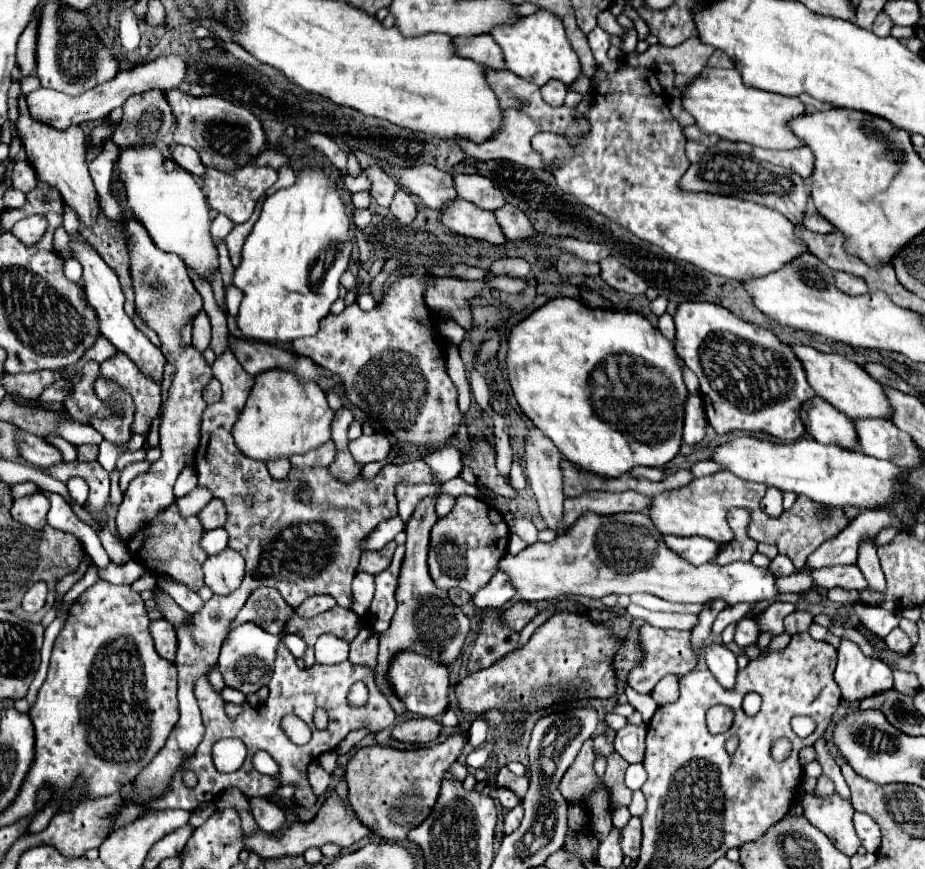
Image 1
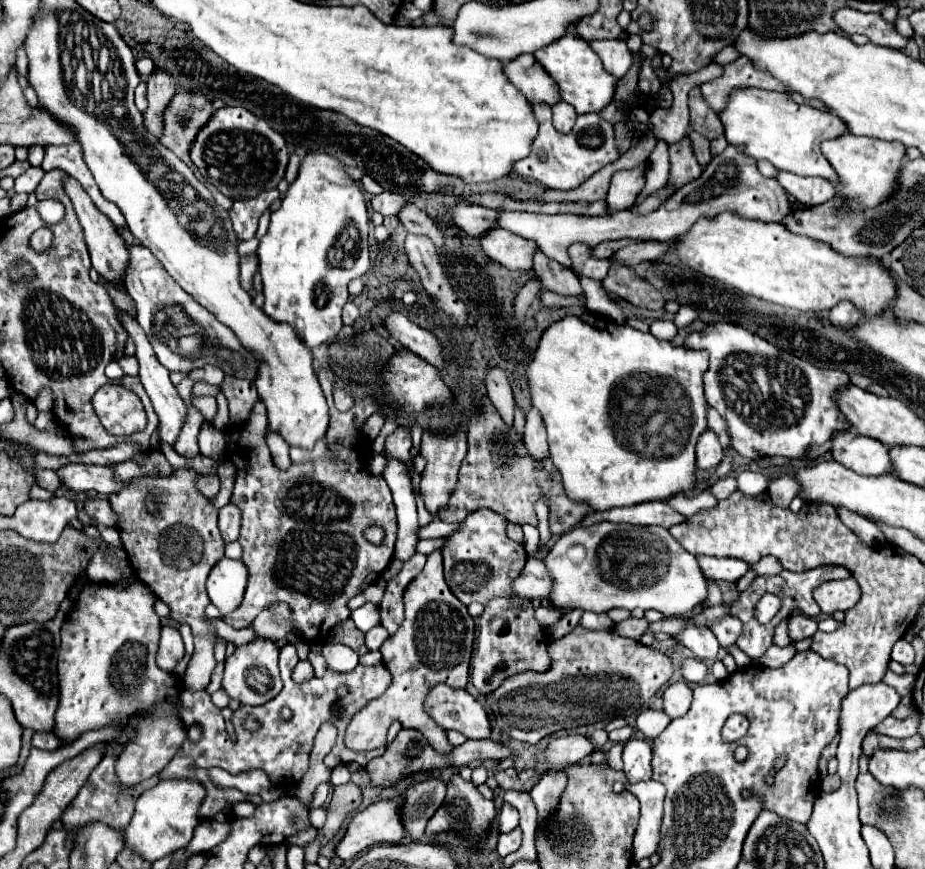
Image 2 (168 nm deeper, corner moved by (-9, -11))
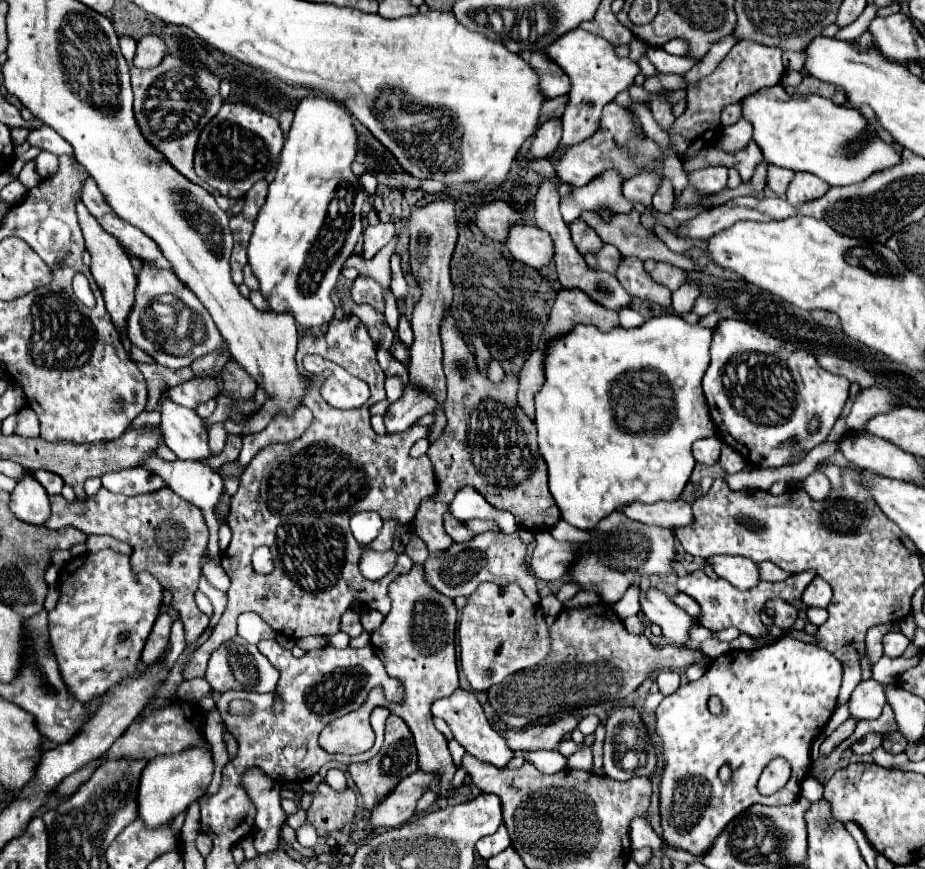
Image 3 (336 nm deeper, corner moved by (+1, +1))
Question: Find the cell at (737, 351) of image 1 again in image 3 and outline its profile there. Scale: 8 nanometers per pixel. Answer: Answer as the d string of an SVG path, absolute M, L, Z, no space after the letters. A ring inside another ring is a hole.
M724 319L718 323L710 345L710 357L712 361L702 379L702 387L708 401L710 417L716 425L716 433L728 447L736 449L750 465L760 469L790 465L802 453L808 453L816 445L824 443L850 397L850 381L846 377L826 373L816 363L812 353L790 349L780 339L738 319ZM812 415L820 417L820 431L816 435L810 435L806 431ZM790 439L794 441L794 445L786 447L786 441Z

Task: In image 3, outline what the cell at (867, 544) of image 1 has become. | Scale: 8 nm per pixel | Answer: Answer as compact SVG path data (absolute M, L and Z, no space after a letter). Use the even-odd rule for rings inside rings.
M814 469L808 477L804 477L804 479L800 481L800 487L802 487L810 497L814 497L816 501L826 499L828 493L830 493L830 481L828 481L828 477L826 477L822 471L818 471L818 469Z

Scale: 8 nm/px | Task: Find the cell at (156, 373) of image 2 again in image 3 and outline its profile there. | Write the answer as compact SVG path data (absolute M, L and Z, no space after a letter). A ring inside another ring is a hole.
M162 399L160 427L164 443L180 461L204 461L212 457L206 427L194 409L186 409L170 399Z

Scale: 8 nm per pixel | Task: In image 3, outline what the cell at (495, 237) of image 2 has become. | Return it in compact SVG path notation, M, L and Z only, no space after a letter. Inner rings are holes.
M516 225L512 227L506 243L510 255L532 269L544 269L554 259L552 237L538 229L536 225Z

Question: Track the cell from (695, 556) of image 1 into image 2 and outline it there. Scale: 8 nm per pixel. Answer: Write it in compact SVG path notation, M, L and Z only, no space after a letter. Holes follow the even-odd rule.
M696 557L696 559L704 575L714 581L736 583L750 569L750 565L732 557Z

